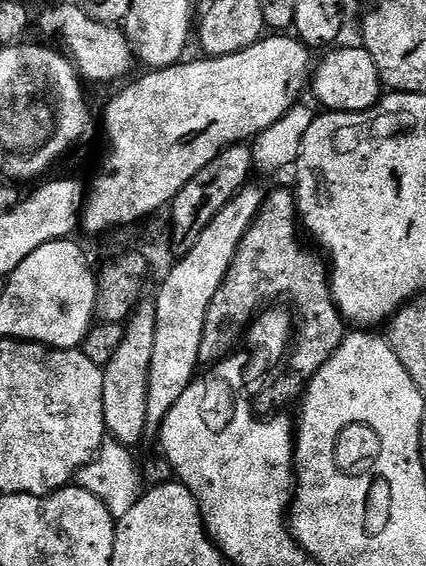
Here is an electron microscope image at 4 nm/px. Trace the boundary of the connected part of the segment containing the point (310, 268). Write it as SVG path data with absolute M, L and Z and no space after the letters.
M291 188L269 192L264 198L250 231L246 231L246 235L242 235L242 243L238 243L234 263L230 263L230 271L226 271L226 279L222 283L218 295L214 295L214 299L210 299L210 311L206 311L206 327L202 327L201 358L205 362L215 363L224 360L241 344L246 330L255 322L261 310L279 302L276 300L283 293L286 300L296 304L294 313L298 318L298 324L294 329L294 344L286 358L286 368L279 374L281 377L269 389L267 386L263 390L258 401L259 408L261 405L266 411L265 414L268 415L287 410L284 409L287 405L294 404L293 406L295 406L303 398L308 388L308 382L314 379L314 375L318 371L322 371L322 367L326 367L326 363L330 363L334 351L338 351L338 347L344 342L346 336L346 322L332 297L329 266L326 264L325 258L315 248L312 248L313 250L307 249L300 242L300 237L302 238L302 226L296 212L295 192Z

